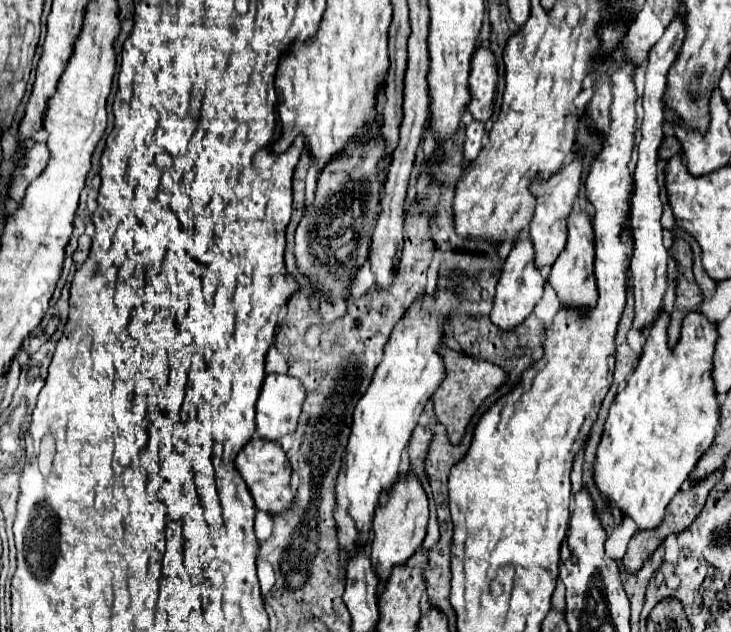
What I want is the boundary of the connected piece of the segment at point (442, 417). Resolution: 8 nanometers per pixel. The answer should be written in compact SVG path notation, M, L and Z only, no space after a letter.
M440 347L438 351L444 359L446 377L444 377L442 385L436 389L436 393L432 395L432 405L434 405L434 413L436 413L438 423L442 423L446 427L448 441L452 445L456 445L456 443L460 443L464 429L470 423L476 409L480 407L480 403L504 383L506 373L504 373L504 369L500 369L484 359L474 359L474 357L466 355L464 351L454 351L448 347Z

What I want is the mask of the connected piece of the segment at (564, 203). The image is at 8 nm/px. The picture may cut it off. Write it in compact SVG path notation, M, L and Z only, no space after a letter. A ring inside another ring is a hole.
M574 157L572 163L562 167L556 175L552 175L552 179L548 179L544 183L534 181L532 187L530 187L532 195L536 197L534 217L530 221L530 239L532 239L532 245L534 245L534 265L538 269L542 269L546 265L552 265L564 249L564 243L566 243L564 217L568 217L570 211L572 211L572 203L574 203L576 193L580 189L580 177L582 177L582 161L578 157Z

